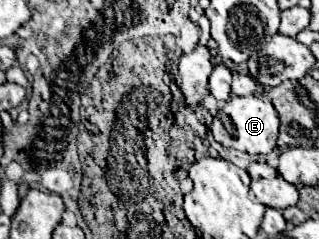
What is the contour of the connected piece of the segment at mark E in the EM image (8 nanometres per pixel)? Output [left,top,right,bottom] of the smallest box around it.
[211,95,279,155]

